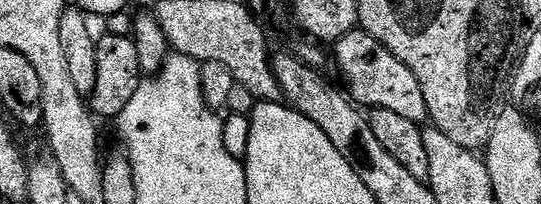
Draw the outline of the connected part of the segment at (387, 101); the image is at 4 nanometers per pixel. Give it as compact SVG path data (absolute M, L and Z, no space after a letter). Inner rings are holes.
M355 31L344 35L339 41L333 42L334 61L338 64L338 69L342 72L342 77L346 80L345 88L348 96L355 105L371 109L387 109L396 111L404 119L412 119L419 123L425 122L428 118L428 103L424 103L424 91L404 63L392 55L372 35Z

